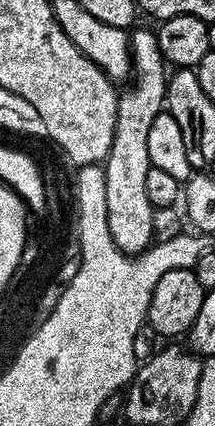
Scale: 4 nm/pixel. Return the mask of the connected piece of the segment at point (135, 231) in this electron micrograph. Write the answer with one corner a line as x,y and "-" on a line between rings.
152,28
136,29
129,33
131,76
124,86
126,89
121,89
117,98
114,134
111,135
109,154
103,162
107,227
115,247
130,255
142,253
155,241
152,233
154,207
151,199
147,199
147,171
151,167
147,155
147,135
155,115
165,109
167,80
167,63
159,51
156,32

